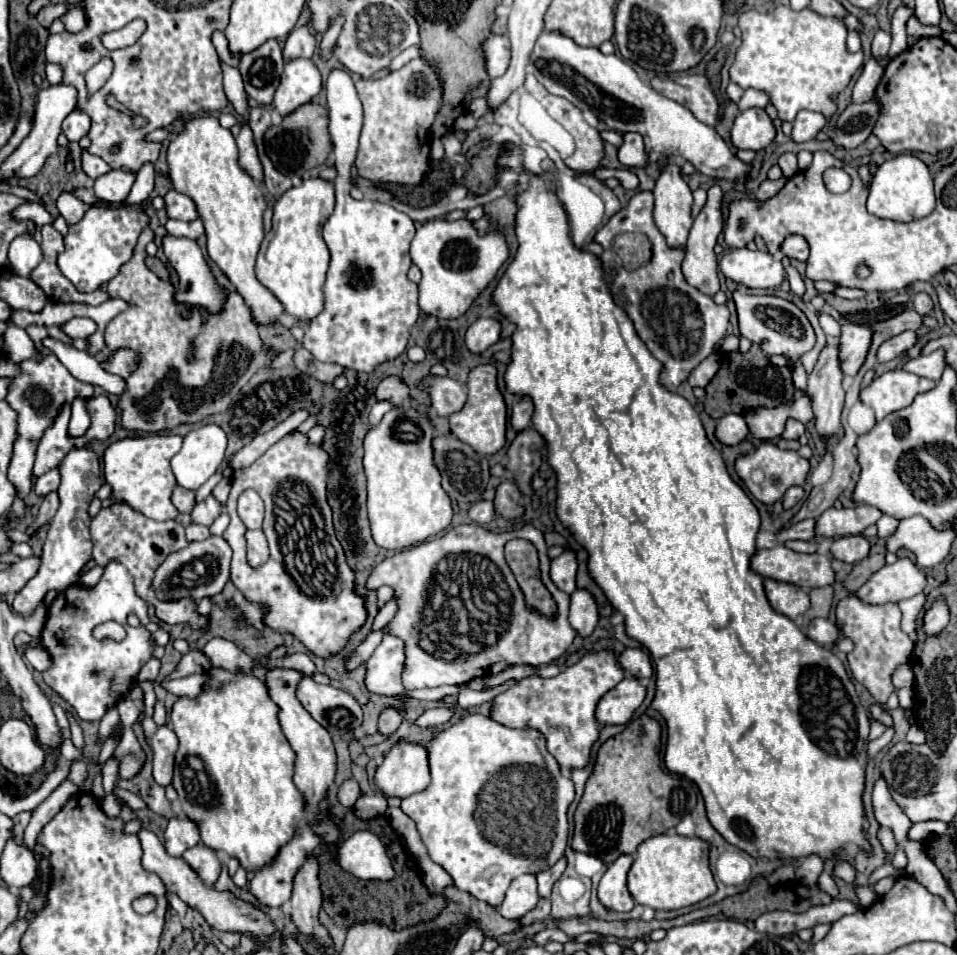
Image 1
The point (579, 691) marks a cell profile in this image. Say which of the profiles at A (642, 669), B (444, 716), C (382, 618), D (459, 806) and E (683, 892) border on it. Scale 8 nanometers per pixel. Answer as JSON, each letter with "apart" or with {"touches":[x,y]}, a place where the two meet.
{"A":{"touches":[621,665]},"B":"apart","C":"apart","D":{"touches":[540,733]},"E":"apart"}

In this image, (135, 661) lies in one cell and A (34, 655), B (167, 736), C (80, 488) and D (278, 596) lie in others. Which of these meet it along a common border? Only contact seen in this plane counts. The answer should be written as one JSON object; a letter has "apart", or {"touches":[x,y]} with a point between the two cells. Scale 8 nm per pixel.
{"A":{"touches":[51,659]},"B":"apart","C":{"touches":[68,586]},"D":"apart"}

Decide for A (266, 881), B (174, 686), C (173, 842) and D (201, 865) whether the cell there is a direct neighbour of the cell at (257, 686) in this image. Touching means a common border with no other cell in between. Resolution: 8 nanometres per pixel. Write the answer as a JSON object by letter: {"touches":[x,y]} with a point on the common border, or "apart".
{"A":{"touches":[276,852]},"B":{"touches":[201,689]},"C":{"touches":[195,824]},"D":{"touches":[210,847]}}

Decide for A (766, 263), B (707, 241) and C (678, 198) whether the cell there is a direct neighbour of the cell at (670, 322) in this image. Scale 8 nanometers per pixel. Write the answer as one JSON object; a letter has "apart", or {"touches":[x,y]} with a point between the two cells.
{"A":"apart","B":{"touches":[686,278]},"C":{"touches":[658,227]}}

